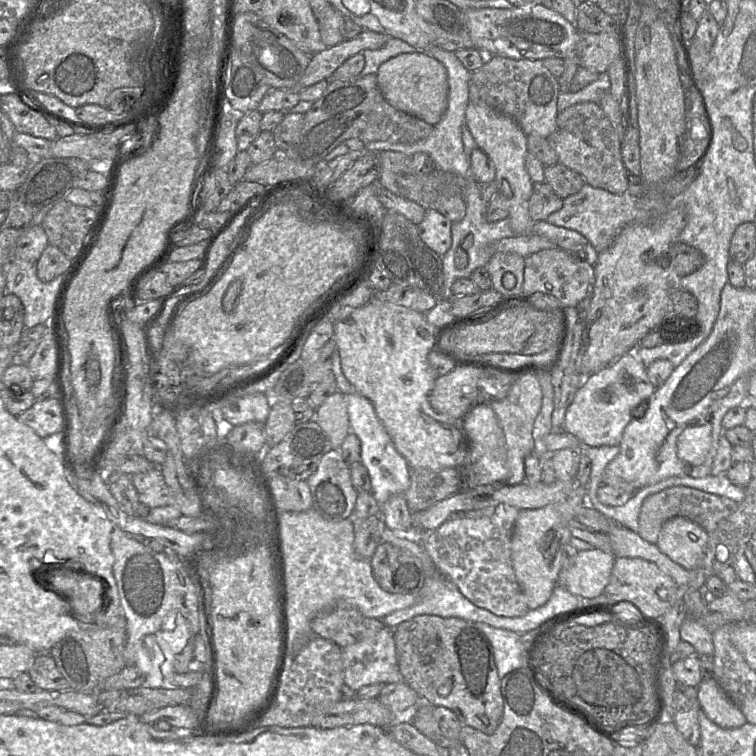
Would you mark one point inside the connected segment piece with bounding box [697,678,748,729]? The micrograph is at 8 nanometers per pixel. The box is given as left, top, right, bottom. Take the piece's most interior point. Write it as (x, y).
(716, 705)

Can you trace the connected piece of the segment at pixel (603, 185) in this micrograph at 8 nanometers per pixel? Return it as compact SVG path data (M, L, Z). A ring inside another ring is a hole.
M595 102L577 103L559 112L556 119L556 128L547 137L551 147L557 154L558 163L580 174L590 186L613 194L625 194L628 190L627 171L621 157L622 138L623 130L615 127L600 105Z

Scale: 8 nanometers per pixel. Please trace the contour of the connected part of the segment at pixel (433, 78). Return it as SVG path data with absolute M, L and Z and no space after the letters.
M403 53L383 62L376 73L378 88L395 109L435 126L448 104L449 84L446 68L435 58L423 53Z

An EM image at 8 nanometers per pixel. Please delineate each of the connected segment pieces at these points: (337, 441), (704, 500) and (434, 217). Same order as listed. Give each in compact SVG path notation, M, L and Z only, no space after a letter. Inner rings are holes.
M339 391L331 394L316 409L314 419L324 431L331 447L339 449L350 432L346 396Z
M684 486L666 488L645 498L638 518L638 535L656 544L663 524L676 516L682 516L700 525L707 533L716 529L718 523L737 510L738 503L732 499Z
M435 209L425 210L424 219L417 225L419 237L430 249L443 256L452 244L452 222Z

